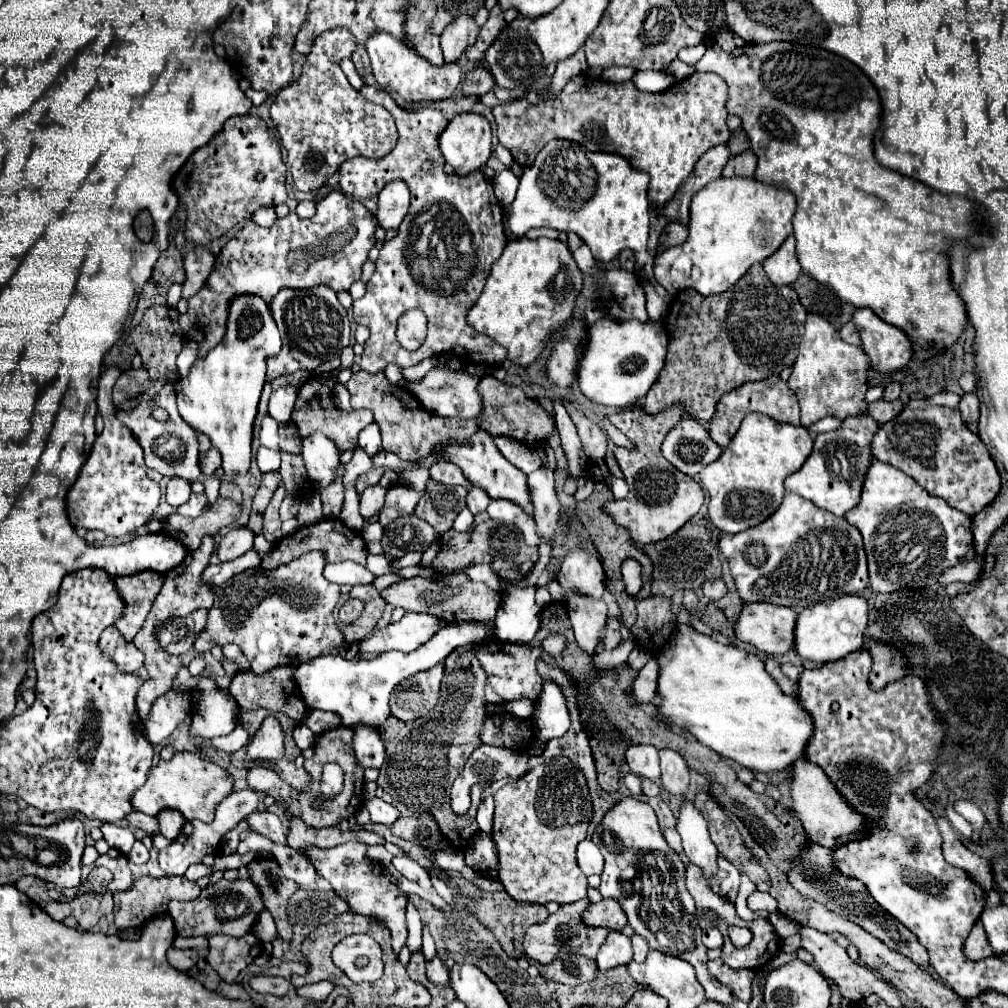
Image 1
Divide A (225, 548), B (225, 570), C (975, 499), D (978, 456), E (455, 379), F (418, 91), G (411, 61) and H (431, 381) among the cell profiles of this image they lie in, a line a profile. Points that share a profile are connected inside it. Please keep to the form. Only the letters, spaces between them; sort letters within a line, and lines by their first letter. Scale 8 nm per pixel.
A
B
C D
E H
F G

